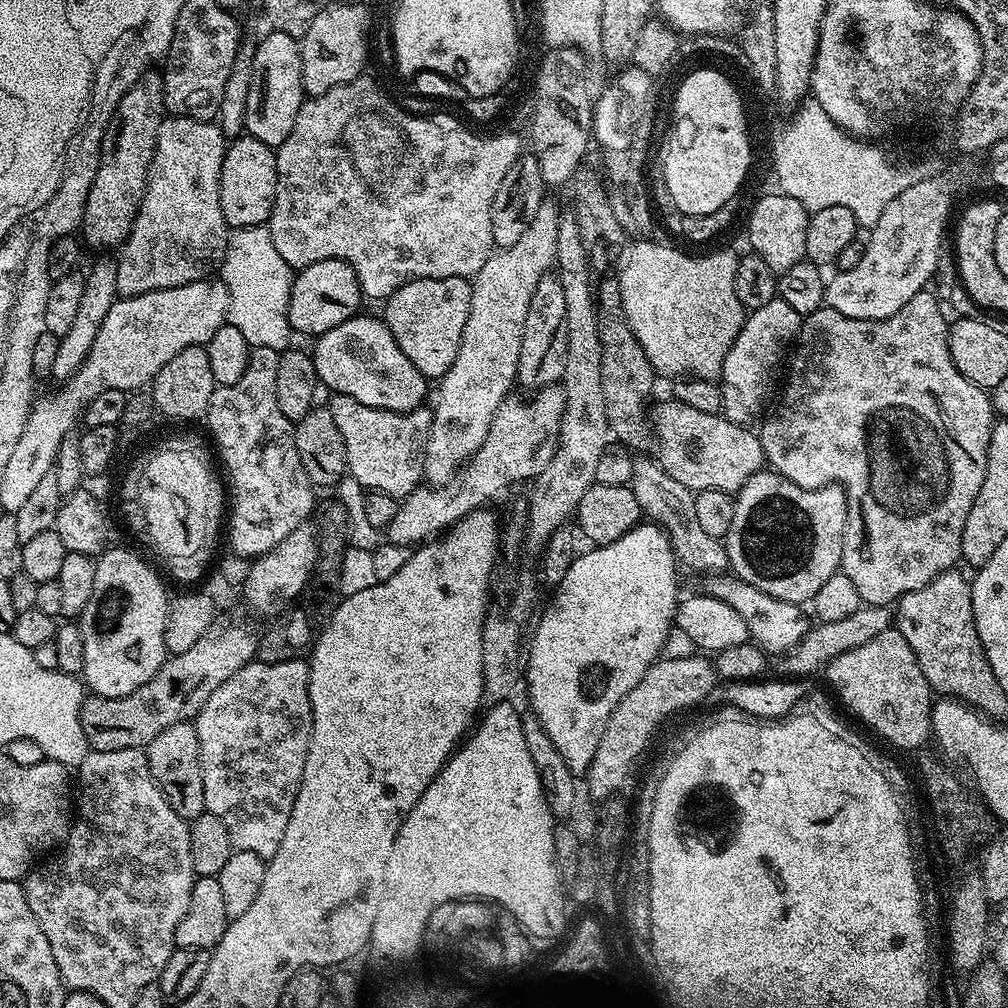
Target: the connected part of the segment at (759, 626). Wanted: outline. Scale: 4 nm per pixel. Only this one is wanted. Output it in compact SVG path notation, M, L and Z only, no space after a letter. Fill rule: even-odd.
M720 574L709 580L711 580L708 588L709 595L726 602L728 606L738 611L738 614L745 619L748 635L753 643L759 645L769 655L783 655L796 646L808 632L810 621L807 620L805 609L801 605L774 598L737 576Z

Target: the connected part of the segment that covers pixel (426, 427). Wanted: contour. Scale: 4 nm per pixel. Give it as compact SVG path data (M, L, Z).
M333 395L331 399L332 401L327 401L326 406L330 414L334 414L334 422L342 434L342 442L346 442L347 475L355 483L362 485L368 492L381 492L397 498L408 496L416 488L421 487L424 475L424 451L432 425L431 407L421 406L409 412L391 412L362 406L362 402L354 402L354 398L349 396Z

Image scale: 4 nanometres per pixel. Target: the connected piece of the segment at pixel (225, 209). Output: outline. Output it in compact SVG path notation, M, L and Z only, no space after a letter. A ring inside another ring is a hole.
M241 134L224 149L220 175L222 214L229 229L267 225L276 197L276 153L258 138Z

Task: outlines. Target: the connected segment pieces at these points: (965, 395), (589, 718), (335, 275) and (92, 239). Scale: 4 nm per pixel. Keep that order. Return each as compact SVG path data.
M932 290L914 294L914 298L910 298L910 302L902 306L902 310L898 310L898 314L890 314L890 318L881 320L846 318L846 314L838 314L838 310L827 306L814 310L810 315L803 317L800 332L791 349L790 359L786 364L788 381L784 384L780 405L777 406L776 413L758 428L760 445L771 471L785 476L790 482L803 488L825 488L828 484L843 487L848 501L840 567L846 578L854 582L854 587L858 589L860 599L865 605L895 605L896 601L906 594L922 590L922 586L930 583L935 576L957 567L961 559L962 526L966 526L970 506L974 506L974 498L978 498L978 490L982 490L982 482L986 478L986 454L994 423L992 398L985 389L967 380L958 370L958 366L954 366L954 358L948 345L949 327L950 320L944 317Z
M641 522L635 528L630 529L618 542L610 542L599 546L589 547L589 552L581 551L576 559L572 561L570 570L566 570L566 578L562 578L560 584L555 585L552 601L547 601L546 607L541 611L540 619L536 622L536 633L532 635L532 644L528 647L528 667L526 669L526 684L528 680L528 700L532 703L531 715L536 717L536 721L542 726L546 734L550 734L550 742L554 742L554 747L558 749L558 754L562 754L562 759L566 761L566 766L571 772L577 774L587 773L590 762L594 762L594 750L598 750L598 741L602 738L602 730L606 730L606 722L610 722L610 714L614 714L614 706L642 682L642 674L650 670L650 666L661 659L663 644L666 642L667 634L674 627L676 619L676 568L678 561L672 555L672 547L668 541L668 536L655 522Z
M341 260L314 262L314 266L299 269L292 277L289 294L289 326L293 333L315 338L326 330L346 322L361 311L362 293L354 270Z
M149 70L138 78L138 82L134 82L134 86L130 86L130 90L126 90L126 94L122 94L122 102L118 102L104 131L98 170L94 174L84 211L82 240L87 247L89 244L92 248L104 248L100 250L116 250L130 234L146 194L158 126L162 126L165 119L164 78L159 71Z

